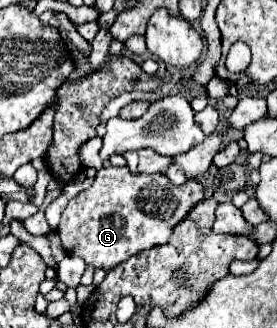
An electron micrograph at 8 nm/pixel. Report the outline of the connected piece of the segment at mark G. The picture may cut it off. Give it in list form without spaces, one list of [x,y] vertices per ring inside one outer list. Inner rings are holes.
[[[108,166],[96,172],[90,188],[68,202],[56,232],[66,252],[78,254],[88,266],[108,272],[142,250],[168,244],[174,226],[202,200],[204,186],[196,180],[174,186],[162,174],[132,174],[128,166]]]

